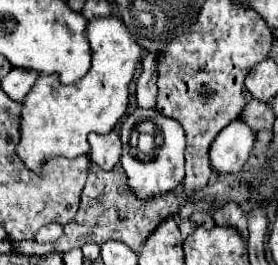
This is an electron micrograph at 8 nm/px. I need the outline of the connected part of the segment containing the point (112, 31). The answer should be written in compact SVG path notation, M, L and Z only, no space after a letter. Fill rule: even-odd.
M114 16L92 18L86 34L94 56L90 72L70 86L62 86L58 82L58 76L54 74L52 76L42 74L28 92L30 96L26 96L22 102L24 110L20 116L20 142L16 144L16 154L34 174L42 174L42 166L46 164L46 160L54 156L76 158L88 154L90 152L90 144L86 140L88 134L90 132L108 134L128 110L128 84L134 78L138 58L142 56L142 48L134 42L128 28ZM48 92L58 94L48 96Z

